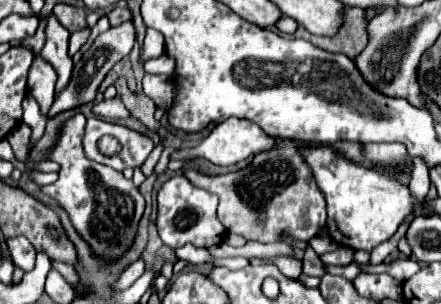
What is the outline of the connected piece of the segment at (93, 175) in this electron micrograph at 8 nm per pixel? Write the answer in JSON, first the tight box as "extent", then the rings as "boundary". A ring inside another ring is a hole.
{"extent":[40,113,144,257],"boundary":[[[76,113],[60,125],[56,145],[46,153],[50,161],[60,163],[58,181],[40,187],[42,193],[58,201],[62,209],[68,211],[76,231],[90,243],[90,247],[106,257],[120,257],[136,235],[136,225],[144,213],[144,197],[120,171],[112,167],[90,161],[82,151],[82,133],[86,117]]]}

